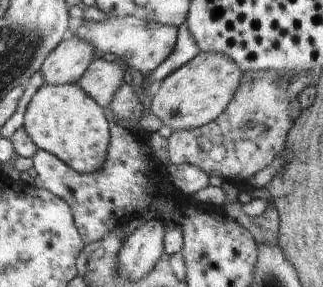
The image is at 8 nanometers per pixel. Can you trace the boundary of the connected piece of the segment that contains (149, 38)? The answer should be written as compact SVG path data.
M107 16L98 22L83 18L81 21L76 32L70 35L76 35L79 39L85 40L98 54L112 53L120 57L120 59L124 59L124 62L126 61L125 67L133 71L137 77L144 74L148 76L160 63L163 63L172 54L177 41L177 34L179 33L178 29L173 26L146 22L135 16Z

